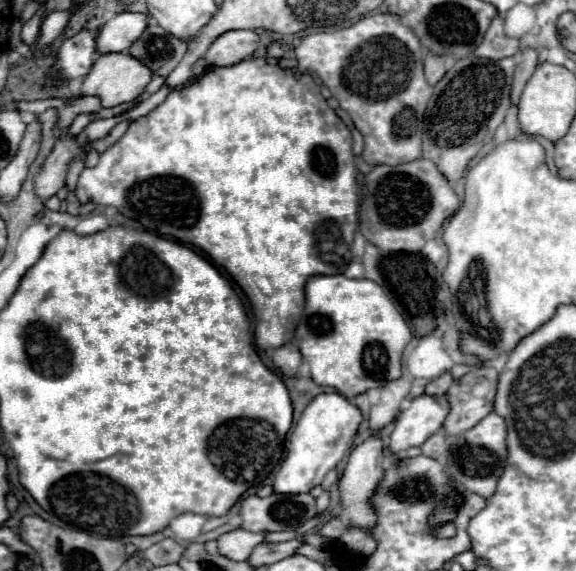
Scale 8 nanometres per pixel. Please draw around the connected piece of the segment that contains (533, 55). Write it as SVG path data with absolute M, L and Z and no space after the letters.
M524 49L524 51L522 51L522 61L518 63L518 67L516 67L516 71L514 71L514 85L512 85L512 93L510 93L512 105L518 103L520 93L522 93L522 89L524 89L526 81L532 77L536 65L538 65L538 53L536 53L534 49Z

